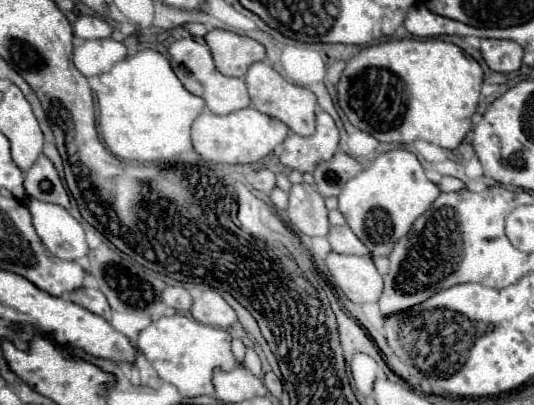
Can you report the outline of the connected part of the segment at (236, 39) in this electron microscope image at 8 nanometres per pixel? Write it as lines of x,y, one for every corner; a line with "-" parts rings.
210,30
204,40
214,56
216,68
224,76
244,78
250,64
266,58
266,50
260,42
228,30

